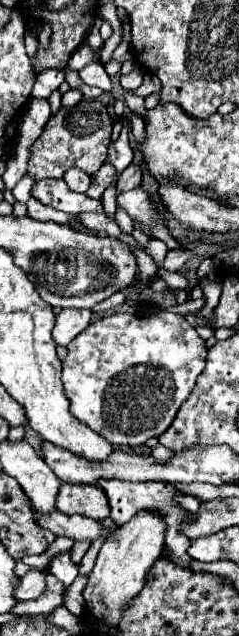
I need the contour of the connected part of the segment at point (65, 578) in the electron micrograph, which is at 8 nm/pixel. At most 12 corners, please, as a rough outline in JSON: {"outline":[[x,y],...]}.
{"outline":[[68,552],[58,554],[48,570],[68,590],[78,576]]}

